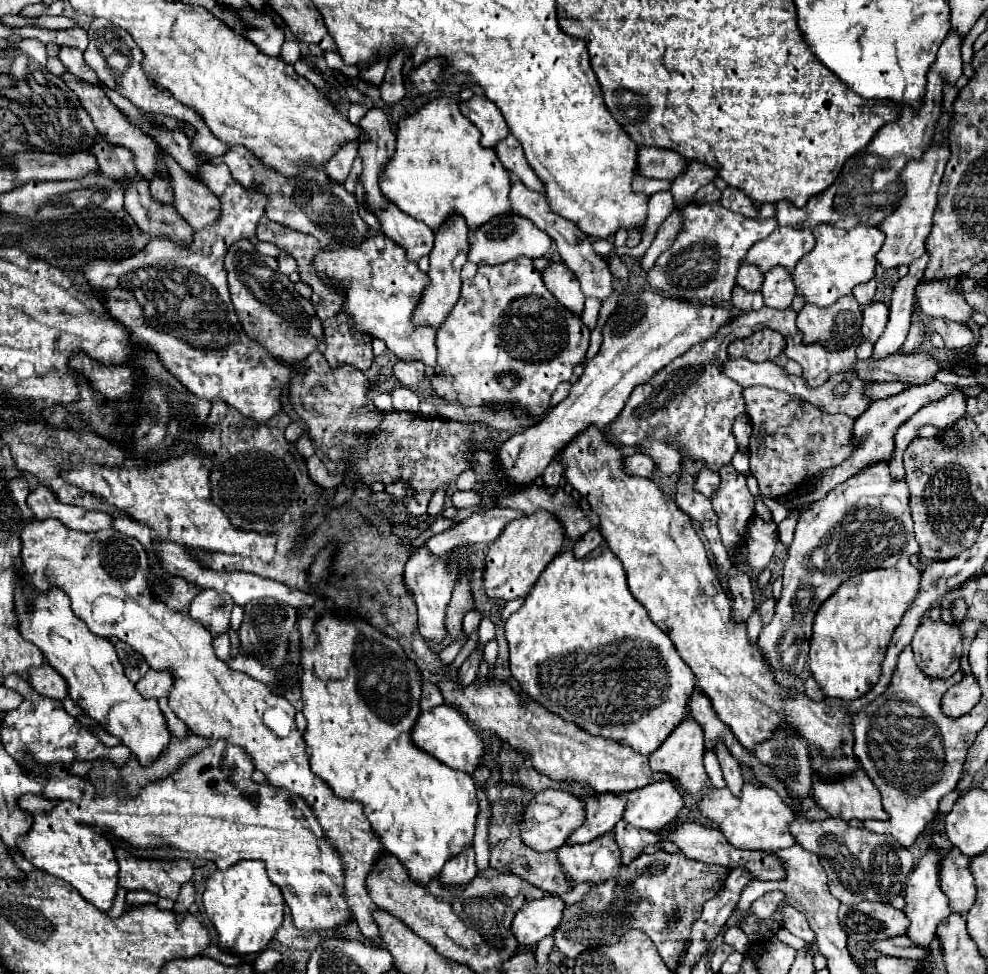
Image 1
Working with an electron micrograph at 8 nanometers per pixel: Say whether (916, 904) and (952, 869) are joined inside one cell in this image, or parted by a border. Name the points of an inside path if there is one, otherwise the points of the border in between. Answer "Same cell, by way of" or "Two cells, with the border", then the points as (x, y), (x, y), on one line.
Two cells, with the border (947, 850), (946, 855), (942, 859), (940, 883), (941, 890), (947, 895), (949, 908), (952, 913)

